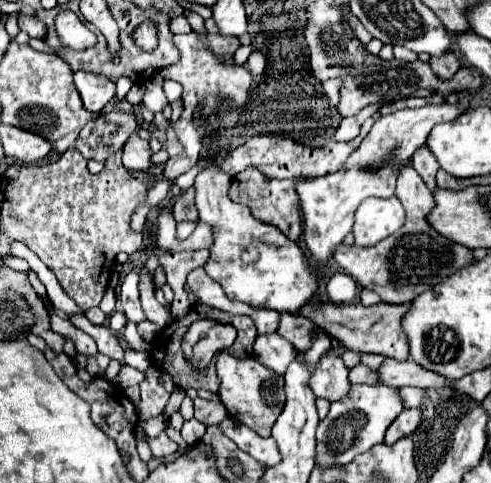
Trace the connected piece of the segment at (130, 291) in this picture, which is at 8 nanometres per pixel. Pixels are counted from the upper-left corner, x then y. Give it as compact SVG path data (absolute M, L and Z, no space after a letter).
M128 273L120 285L120 305L126 319L140 323L146 319L138 299L138 273Z

